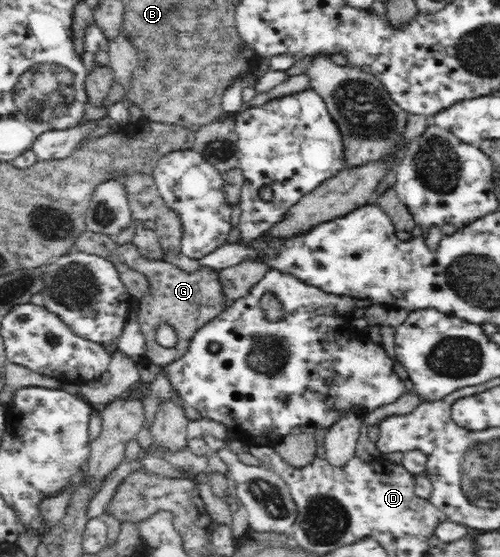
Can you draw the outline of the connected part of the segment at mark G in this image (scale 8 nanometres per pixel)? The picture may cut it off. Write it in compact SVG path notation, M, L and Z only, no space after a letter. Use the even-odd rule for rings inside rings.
M132 243L119 246L116 259L148 277L150 290L144 298L139 300L137 316L142 334L148 344L148 354L145 359L147 362L163 367L184 356L194 332L206 322L210 322L222 314L230 304L219 270L198 265L197 269L193 271L185 271L166 260L158 261L146 258ZM161 322L170 323L178 331L178 344L174 348L164 348L156 342L155 330Z

